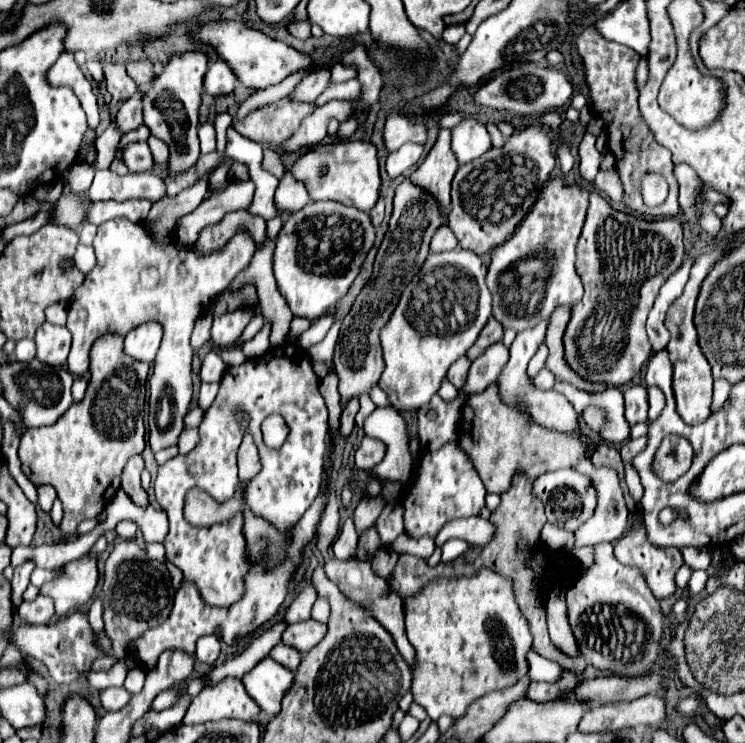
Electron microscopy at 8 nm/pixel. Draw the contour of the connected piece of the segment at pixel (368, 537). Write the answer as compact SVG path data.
M373 526L373 528L369 528L367 532L361 534L359 548L357 548L357 558L359 560L369 560L373 556L373 552L377 550L377 546L381 546L381 540L379 540L379 534Z

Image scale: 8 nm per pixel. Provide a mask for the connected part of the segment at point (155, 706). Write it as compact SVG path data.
M175 690L163 691L153 700L150 710L160 711L172 706L177 700L179 700L179 696Z

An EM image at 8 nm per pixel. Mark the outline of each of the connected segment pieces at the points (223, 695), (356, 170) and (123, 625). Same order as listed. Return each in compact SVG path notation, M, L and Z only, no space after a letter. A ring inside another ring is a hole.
M223 678L211 688L205 688L199 696L191 700L191 706L183 718L183 724L201 724L221 718L239 718L247 722L257 722L261 726L267 720L261 716L261 708L245 694L241 678Z
M347 140L335 144L321 144L301 156L291 168L291 174L307 186L311 200L337 200L345 206L355 206L365 212L369 212L379 200L381 174L377 148L373 142Z
M119 542L115 546L115 550L111 552L111 556L105 562L105 582L103 582L103 622L105 622L105 634L111 638L113 642L113 650L117 658L125 658L127 656L127 644L137 640L145 630L159 626L171 612L173 608L173 596L175 596L175 588L171 584L171 574L165 568L165 564L161 564L157 560L157 568L155 562L145 554L145 550L141 546L137 546L135 542Z

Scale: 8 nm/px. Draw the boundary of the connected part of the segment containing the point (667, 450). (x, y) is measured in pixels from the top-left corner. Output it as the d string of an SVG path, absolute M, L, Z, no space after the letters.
M669 434L655 454L653 468L661 480L673 482L689 470L691 458L693 458L691 444L681 436Z

